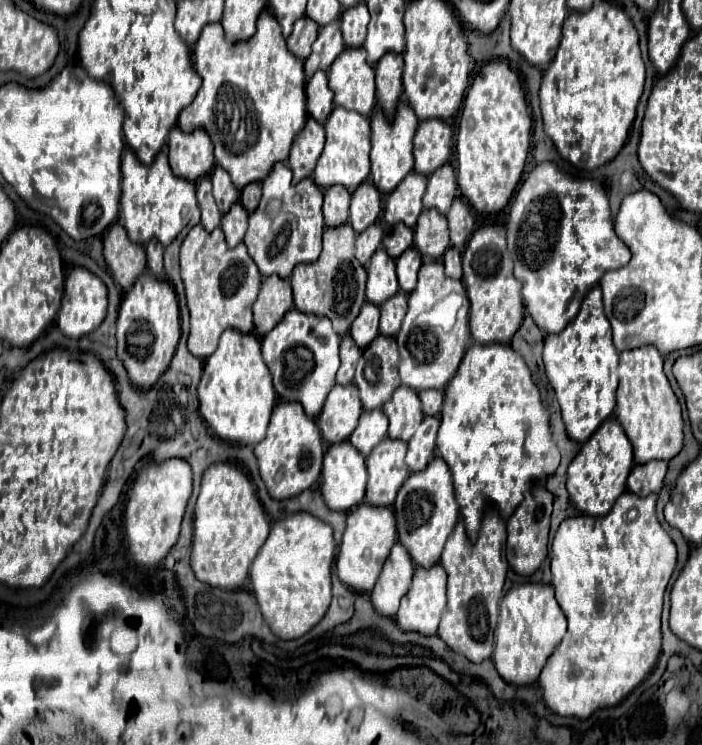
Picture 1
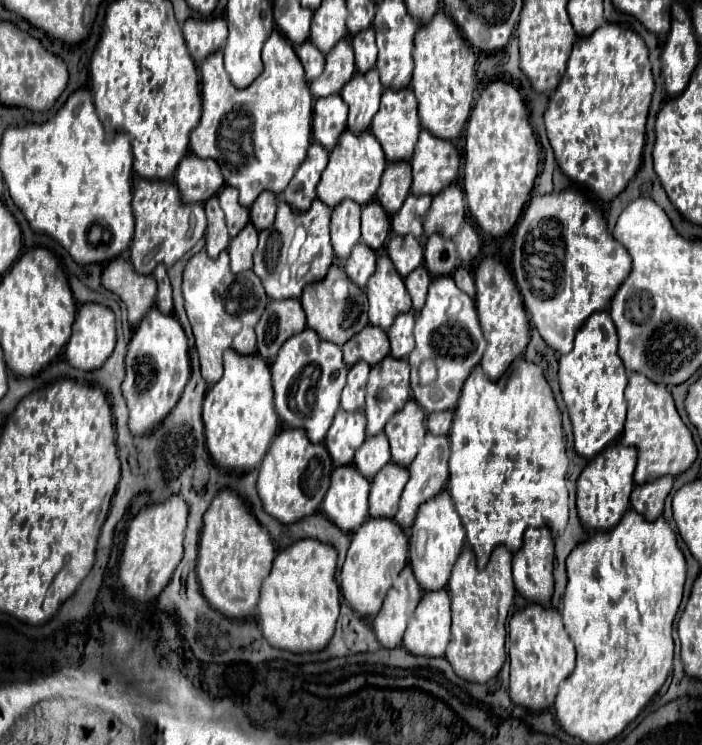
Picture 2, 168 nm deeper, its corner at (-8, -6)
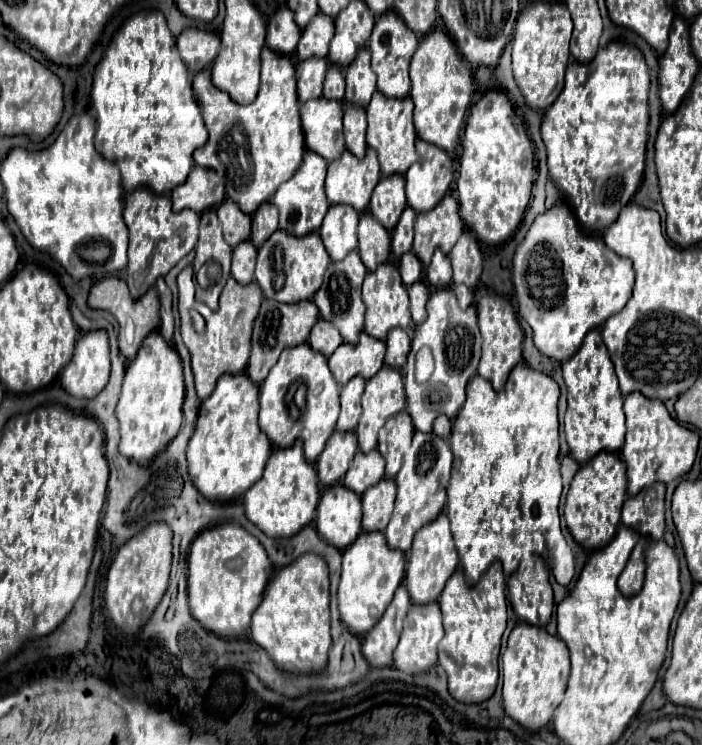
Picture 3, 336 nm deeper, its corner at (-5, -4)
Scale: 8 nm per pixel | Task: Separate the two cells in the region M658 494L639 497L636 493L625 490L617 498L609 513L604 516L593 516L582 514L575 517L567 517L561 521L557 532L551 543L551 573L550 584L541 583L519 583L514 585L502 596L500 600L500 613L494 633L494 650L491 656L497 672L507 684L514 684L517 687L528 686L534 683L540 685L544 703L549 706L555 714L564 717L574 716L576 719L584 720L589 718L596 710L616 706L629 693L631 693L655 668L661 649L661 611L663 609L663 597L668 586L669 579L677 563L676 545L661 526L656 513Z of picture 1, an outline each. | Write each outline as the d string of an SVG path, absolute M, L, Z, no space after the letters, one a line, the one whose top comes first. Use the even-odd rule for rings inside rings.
M625 490L620 497L617 498L609 513L604 516L593 516L582 514L575 517L567 517L561 521L557 532L553 536L553 543L551 543L550 557L551 557L551 573L552 580L550 585L555 588L556 599L561 606L561 610L565 614L567 621L567 631L563 640L557 644L557 648L549 655L548 661L539 675L537 684L542 689L542 698L544 703L549 706L555 714L564 717L574 716L576 719L584 720L589 718L596 710L601 708L608 708L609 706L616 706L629 693L631 693L655 668L658 661L661 649L661 611L663 609L663 597L665 589L668 586L669 579L673 575L673 570L677 563L677 549L676 545L668 535L667 531L661 526L656 513L658 494L646 495L639 497L636 493L631 493Z
M544 582L513 584L500 600L491 660L507 684L520 687L537 683L545 662L563 640L566 631L566 617L556 599L553 585Z

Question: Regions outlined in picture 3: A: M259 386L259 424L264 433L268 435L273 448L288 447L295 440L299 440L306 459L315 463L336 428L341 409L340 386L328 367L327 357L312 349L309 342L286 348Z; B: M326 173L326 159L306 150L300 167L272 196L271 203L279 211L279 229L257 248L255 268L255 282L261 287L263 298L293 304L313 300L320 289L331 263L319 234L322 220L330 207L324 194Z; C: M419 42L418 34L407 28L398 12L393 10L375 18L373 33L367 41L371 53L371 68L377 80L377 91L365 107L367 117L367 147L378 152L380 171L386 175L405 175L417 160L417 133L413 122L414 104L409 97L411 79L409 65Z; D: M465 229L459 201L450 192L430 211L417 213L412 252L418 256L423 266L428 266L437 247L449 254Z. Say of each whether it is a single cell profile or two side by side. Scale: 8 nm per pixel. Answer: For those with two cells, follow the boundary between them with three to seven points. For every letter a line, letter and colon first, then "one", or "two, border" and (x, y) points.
A: one
B: two, border (279, 228), (281, 227), (295, 235), (304, 235), (312, 230), (318, 232)
C: two, border (377, 90), (388, 96), (408, 96)
D: one

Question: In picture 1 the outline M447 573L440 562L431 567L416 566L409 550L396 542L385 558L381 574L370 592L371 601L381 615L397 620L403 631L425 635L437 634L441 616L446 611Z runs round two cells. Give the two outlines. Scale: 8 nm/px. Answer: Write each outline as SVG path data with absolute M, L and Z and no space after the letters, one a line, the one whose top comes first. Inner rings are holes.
M396 542L385 558L381 574L370 592L371 601L381 615L395 618L401 598L411 586L416 563L409 550L401 542Z
M440 562L431 567L416 566L409 590L401 598L395 620L403 631L419 632L425 635L437 634L441 616L446 611L447 573Z

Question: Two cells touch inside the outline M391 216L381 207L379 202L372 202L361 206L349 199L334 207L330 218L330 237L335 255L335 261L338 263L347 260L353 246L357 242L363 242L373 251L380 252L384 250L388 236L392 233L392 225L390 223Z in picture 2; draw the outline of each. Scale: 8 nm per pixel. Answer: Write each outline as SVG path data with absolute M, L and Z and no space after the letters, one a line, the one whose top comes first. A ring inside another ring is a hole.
M346 199L334 207L330 218L330 237L338 263L347 260L353 246L360 242L362 206Z
M375 199L362 206L360 242L365 243L373 251L384 250L386 242L388 242L388 236L392 233L390 218L391 216Z

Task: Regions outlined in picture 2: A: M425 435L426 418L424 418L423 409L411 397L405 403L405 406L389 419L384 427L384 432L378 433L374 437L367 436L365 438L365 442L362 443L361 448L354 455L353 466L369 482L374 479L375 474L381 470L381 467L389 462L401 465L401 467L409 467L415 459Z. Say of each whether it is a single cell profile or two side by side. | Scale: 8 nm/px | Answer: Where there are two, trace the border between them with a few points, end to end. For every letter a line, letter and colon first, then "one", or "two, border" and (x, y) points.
A: two, border (384, 431), (389, 443), (391, 461)

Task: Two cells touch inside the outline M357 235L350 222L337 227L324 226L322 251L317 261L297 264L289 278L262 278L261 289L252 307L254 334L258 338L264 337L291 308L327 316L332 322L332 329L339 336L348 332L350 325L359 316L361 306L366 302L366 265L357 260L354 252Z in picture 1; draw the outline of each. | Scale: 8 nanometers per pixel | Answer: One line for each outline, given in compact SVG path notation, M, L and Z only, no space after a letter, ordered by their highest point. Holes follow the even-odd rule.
M350 222L337 227L324 226L322 251L317 261L297 264L289 276L294 308L327 316L332 322L332 329L339 336L350 330L350 325L357 319L361 306L366 302L366 265L357 260L354 252L357 235Z
M270 276L262 278L261 289L254 301L254 334L264 337L283 319L289 309L294 308L289 278Z

